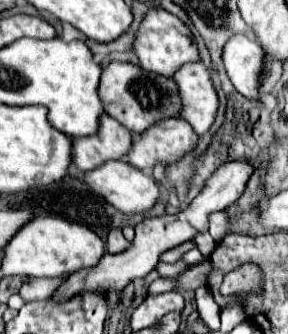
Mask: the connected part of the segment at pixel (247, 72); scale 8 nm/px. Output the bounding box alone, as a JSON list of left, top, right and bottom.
[222,35,264,99]

